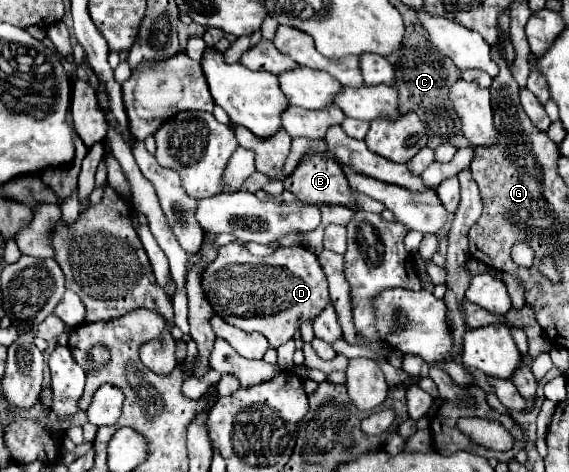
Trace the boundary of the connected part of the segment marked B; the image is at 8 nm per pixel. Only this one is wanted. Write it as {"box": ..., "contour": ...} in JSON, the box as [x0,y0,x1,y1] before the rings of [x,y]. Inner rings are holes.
{"box":[283,153,357,209],"contour":[[[327,153],[305,159],[297,171],[283,181],[283,185],[305,203],[337,203],[357,209],[357,199],[353,197],[341,167]]]}

